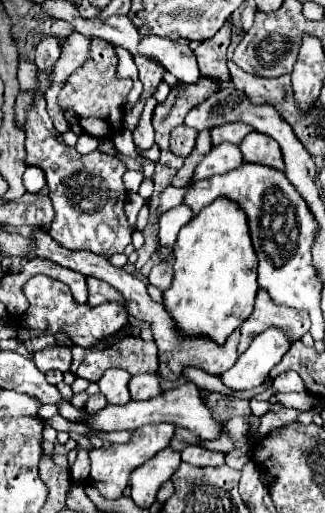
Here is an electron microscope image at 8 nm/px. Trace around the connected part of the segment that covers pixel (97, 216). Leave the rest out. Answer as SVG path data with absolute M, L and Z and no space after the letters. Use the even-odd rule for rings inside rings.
M19 57L20 90L36 95L32 108L25 119L25 149L27 149L27 165L37 165L45 171L49 197L55 209L55 221L51 223L49 235L65 249L85 249L95 255L111 257L115 253L123 253L123 249L131 243L133 227L127 221L123 211L127 189L123 185L125 163L119 157L105 155L101 151L93 151L89 155L77 153L73 147L67 147L61 133L55 131L51 117L47 115L46 100L43 94L37 94L39 86L37 67L33 61Z

